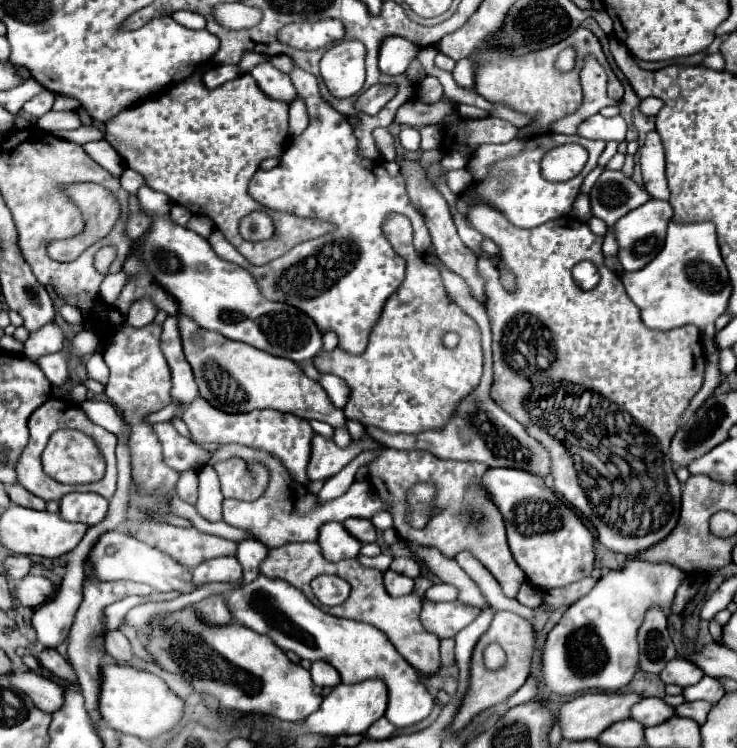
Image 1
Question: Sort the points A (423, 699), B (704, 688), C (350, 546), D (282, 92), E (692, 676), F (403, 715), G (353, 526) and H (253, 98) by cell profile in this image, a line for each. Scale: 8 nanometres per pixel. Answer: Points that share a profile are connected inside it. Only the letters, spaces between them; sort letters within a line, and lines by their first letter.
A F
B
C
D
E
G
H

